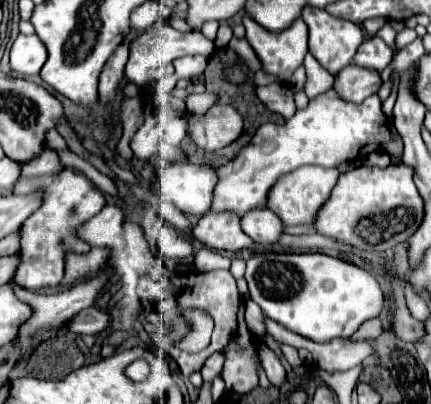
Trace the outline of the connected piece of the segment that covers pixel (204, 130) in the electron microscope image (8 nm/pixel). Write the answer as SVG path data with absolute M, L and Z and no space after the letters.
M213 105L205 115L193 115L189 137L205 151L217 151L231 145L243 131L243 117L231 105Z

